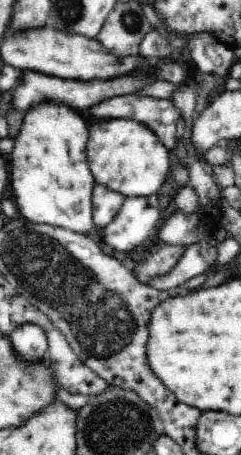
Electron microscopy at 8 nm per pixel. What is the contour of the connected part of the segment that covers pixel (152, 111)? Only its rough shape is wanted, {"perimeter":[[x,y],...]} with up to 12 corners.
{"perimeter":[[112,96],[82,112],[144,123],[169,149],[181,118],[172,100]]}

